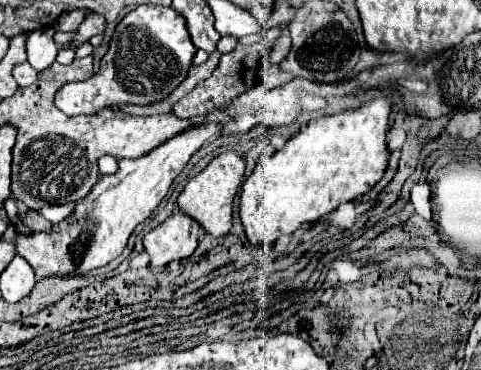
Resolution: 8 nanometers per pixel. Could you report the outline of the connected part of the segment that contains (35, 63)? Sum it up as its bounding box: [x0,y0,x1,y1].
[26,27,58,71]

